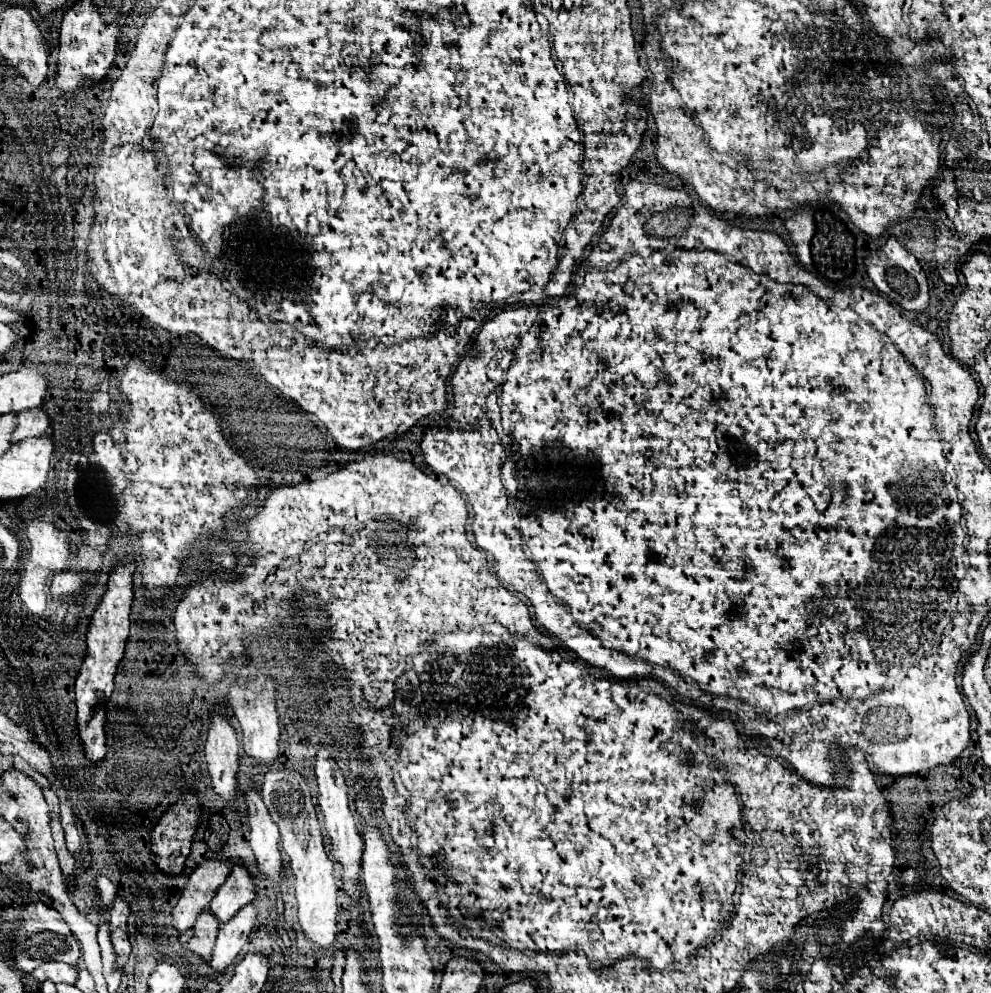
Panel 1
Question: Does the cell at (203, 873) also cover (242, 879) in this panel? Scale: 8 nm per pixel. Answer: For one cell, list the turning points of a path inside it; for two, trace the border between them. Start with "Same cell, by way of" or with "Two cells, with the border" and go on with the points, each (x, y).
Two cells, with the border (209, 908), (218, 888), (224, 884), (226, 878), (231, 874), (234, 862)

